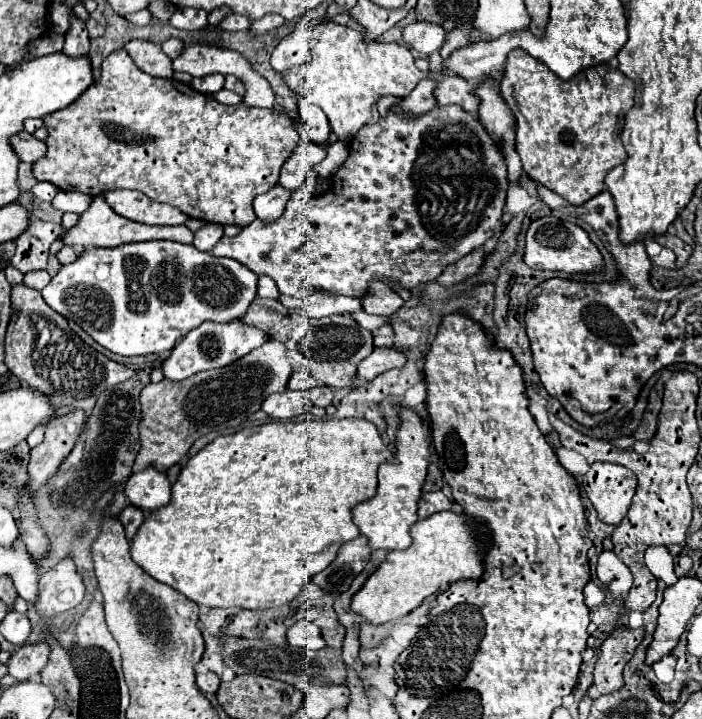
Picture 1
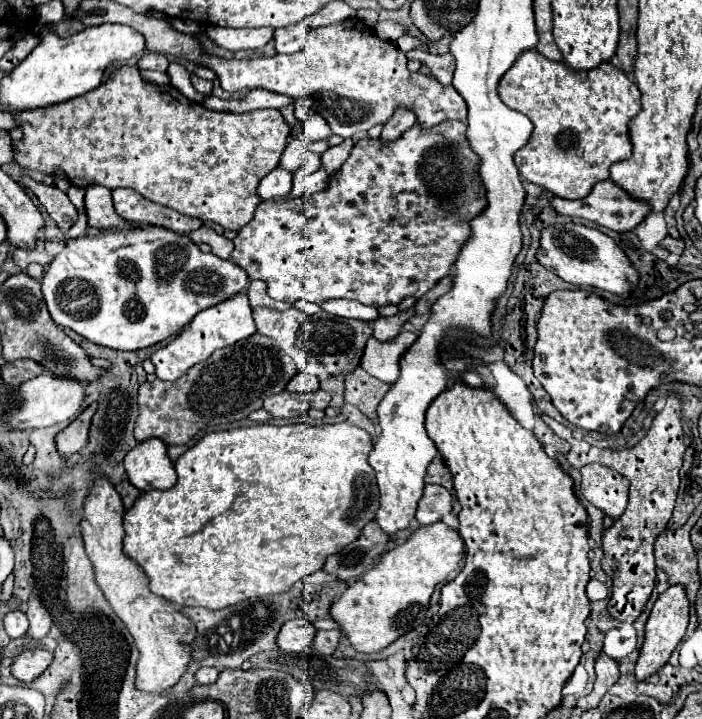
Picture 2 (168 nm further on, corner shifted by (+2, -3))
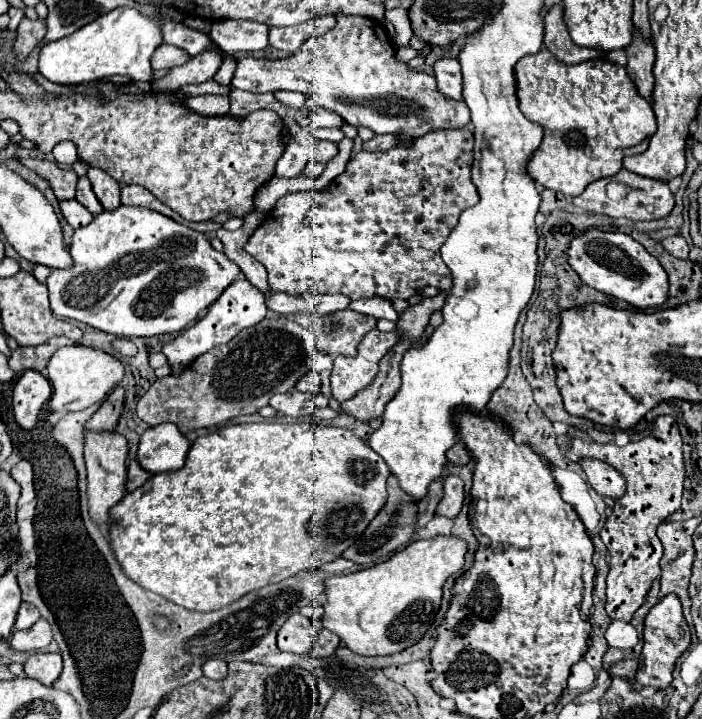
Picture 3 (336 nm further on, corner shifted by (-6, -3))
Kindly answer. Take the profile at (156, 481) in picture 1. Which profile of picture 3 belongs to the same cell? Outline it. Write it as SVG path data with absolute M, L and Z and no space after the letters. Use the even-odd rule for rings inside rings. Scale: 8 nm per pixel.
M162 423L150 427L138 447L138 463L150 475L164 473L164 471L178 471L190 449L188 439L176 429L174 423Z

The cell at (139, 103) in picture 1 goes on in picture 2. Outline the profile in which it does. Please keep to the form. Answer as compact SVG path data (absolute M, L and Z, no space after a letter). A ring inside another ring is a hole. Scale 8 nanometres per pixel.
M120 67L108 81L80 97L52 107L16 111L12 117L24 133L20 141L12 141L12 151L16 151L14 161L24 169L36 169L50 175L60 167L66 171L70 183L80 187L92 183L100 183L108 189L130 187L150 201L200 221L218 223L222 229L230 231L240 231L252 221L260 203L256 187L260 179L280 163L280 155L290 135L288 123L276 109L216 113L186 99L172 85L144 83L138 67Z

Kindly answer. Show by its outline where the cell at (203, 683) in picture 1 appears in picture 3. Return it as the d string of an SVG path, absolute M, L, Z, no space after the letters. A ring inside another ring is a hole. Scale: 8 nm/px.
M210 659L202 665L202 671L204 671L204 677L208 679L224 679L228 675L228 667L222 659Z

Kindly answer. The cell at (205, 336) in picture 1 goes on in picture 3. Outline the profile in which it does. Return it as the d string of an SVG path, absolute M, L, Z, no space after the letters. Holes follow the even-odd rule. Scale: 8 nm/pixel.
M236 279L206 311L206 315L202 319L198 319L192 327L188 327L186 331L182 331L176 339L172 339L170 343L164 345L162 353L168 359L170 367L188 367L188 363L192 363L192 359L198 359L200 355L208 353L212 347L224 345L228 343L232 337L236 337L242 329L246 327L254 327L258 325L262 319L268 317L268 309L266 309L266 297L262 291L258 291L256 287L252 287L246 279Z

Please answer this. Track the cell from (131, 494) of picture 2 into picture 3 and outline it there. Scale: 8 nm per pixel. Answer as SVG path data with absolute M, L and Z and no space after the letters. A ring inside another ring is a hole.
M130 461L130 463L128 463L128 483L126 483L126 489L128 489L128 491L138 489L138 487L144 485L148 479L150 479L150 473L146 473L144 469L140 469L138 461Z

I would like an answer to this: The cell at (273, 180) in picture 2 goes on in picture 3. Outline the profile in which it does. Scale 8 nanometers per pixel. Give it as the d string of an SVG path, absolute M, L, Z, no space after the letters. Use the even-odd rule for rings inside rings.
M290 143L284 155L280 157L280 161L276 163L276 177L294 179L296 175L300 175L300 171L304 171L306 165L308 165L308 159L306 159L304 147L298 143Z

